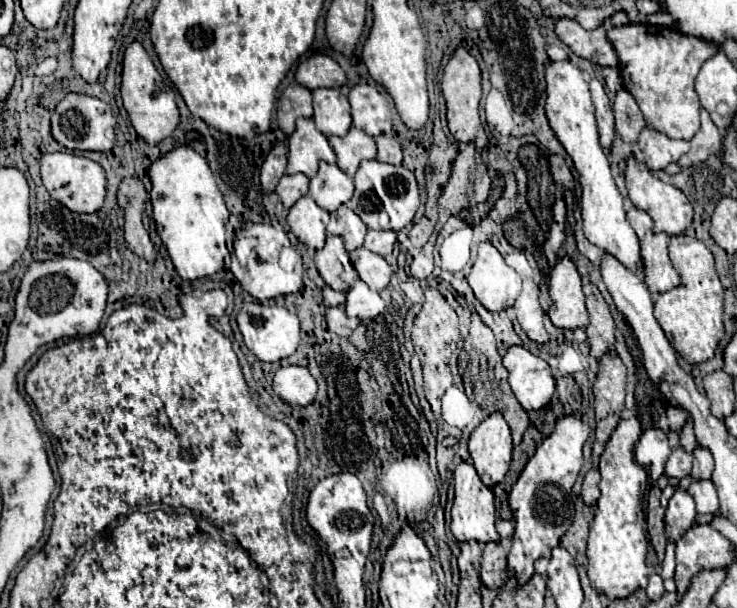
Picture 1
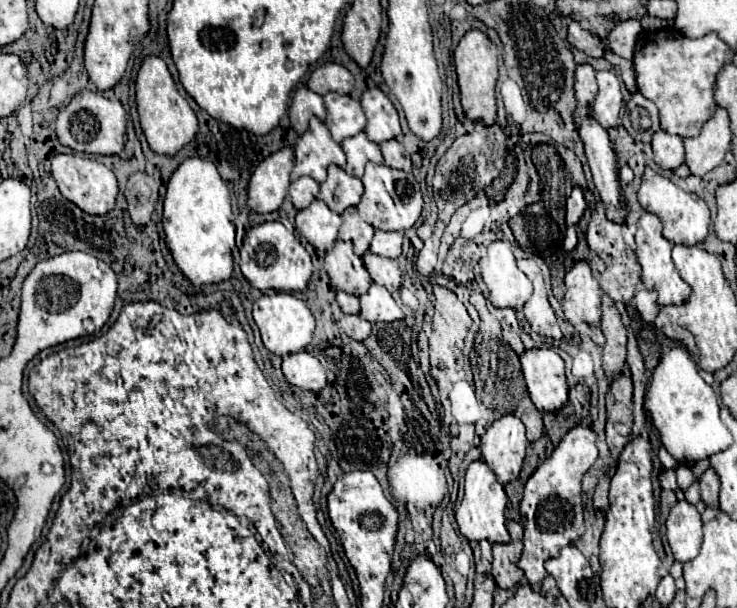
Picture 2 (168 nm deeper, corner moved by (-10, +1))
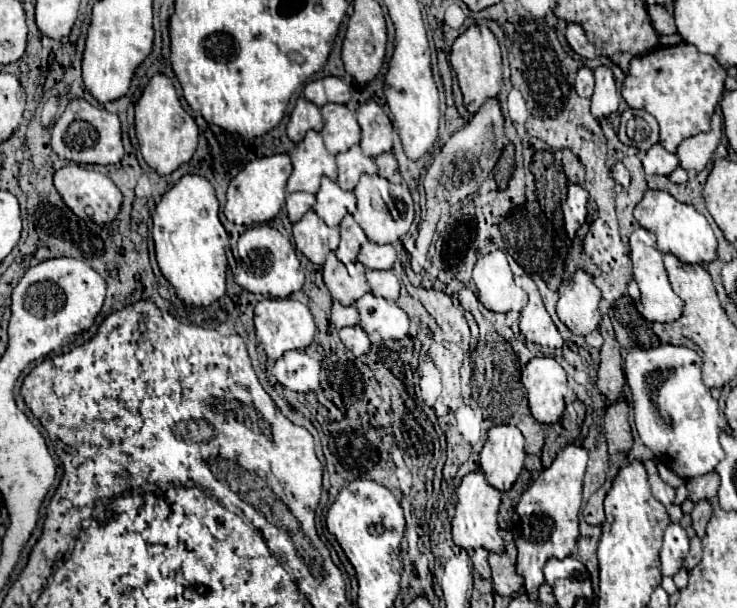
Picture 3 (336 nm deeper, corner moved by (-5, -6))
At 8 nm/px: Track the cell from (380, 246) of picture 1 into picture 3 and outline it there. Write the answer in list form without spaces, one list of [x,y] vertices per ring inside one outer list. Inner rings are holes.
[[[366,242],[358,254],[358,262],[370,270],[388,270],[392,268],[394,260],[396,260],[396,252],[390,244],[380,246],[374,242]]]

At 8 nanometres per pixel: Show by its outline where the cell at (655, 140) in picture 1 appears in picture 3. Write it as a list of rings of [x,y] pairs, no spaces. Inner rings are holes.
[[[654,144],[646,156],[642,158],[642,164],[644,164],[644,170],[646,174],[662,174],[662,176],[668,176],[672,170],[678,168],[678,156],[676,154],[670,154],[666,152],[660,144]]]

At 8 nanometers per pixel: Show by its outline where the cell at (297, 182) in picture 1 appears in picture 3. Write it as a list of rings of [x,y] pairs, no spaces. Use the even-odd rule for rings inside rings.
[[[308,192],[288,194],[286,196],[286,212],[288,212],[290,222],[298,222],[314,204],[316,204],[314,194],[308,194]]]

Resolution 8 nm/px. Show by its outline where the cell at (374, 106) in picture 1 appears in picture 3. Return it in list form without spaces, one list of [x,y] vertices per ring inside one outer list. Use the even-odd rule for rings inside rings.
[[[374,100],[362,104],[356,118],[362,128],[360,148],[364,150],[366,156],[374,158],[382,152],[392,150],[392,132],[394,132],[392,122]]]

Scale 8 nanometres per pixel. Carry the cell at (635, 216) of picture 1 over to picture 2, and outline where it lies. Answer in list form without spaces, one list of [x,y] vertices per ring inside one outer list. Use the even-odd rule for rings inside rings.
[[[643,213],[639,223],[637,223],[637,233],[635,233],[635,241],[637,241],[637,259],[643,267],[641,273],[641,281],[647,289],[655,289],[657,291],[657,303],[659,305],[681,305],[689,295],[691,295],[691,287],[679,277],[673,261],[671,261],[671,249],[673,243],[667,241],[661,235],[661,221],[659,217],[655,217],[653,213]]]

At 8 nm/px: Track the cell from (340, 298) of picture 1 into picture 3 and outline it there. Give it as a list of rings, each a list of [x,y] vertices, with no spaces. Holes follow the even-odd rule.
[[[334,302],[332,322],[338,330],[344,326],[356,326],[358,324],[358,310],[354,306],[342,306],[340,302]]]

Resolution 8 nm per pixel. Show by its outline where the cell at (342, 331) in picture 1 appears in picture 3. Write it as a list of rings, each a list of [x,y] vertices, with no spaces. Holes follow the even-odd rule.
[[[350,326],[350,328],[342,328],[340,332],[340,340],[342,344],[354,354],[354,356],[362,356],[370,350],[370,340],[366,336],[366,332],[360,326]]]

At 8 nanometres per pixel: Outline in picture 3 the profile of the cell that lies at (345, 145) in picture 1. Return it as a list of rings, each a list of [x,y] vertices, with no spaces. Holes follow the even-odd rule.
[[[352,146],[348,152],[338,154],[336,164],[338,164],[338,186],[342,190],[354,190],[362,174],[376,174],[374,160],[364,156],[360,146]]]

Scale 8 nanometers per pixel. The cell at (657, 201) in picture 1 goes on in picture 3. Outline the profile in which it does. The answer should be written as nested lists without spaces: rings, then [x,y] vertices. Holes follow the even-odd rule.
[[[648,190],[642,198],[642,202],[636,206],[634,216],[642,228],[656,234],[656,246],[660,252],[674,254],[678,260],[682,260],[686,264],[704,266],[704,264],[710,264],[710,260],[716,260],[718,240],[716,240],[708,220],[694,206],[678,202],[668,192]]]

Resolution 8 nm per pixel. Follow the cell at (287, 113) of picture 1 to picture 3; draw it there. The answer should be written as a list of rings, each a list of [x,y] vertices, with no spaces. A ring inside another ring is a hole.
[[[298,98],[296,108],[292,110],[290,122],[286,126],[288,138],[298,144],[298,142],[304,140],[308,130],[320,132],[322,126],[324,126],[324,122],[322,122],[322,116],[320,116],[320,108],[316,104],[312,104],[310,100],[306,100],[306,98]]]

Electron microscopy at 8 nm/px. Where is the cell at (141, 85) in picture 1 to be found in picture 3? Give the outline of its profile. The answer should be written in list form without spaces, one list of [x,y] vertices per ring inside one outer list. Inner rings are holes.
[[[156,74],[144,88],[136,104],[136,136],[140,142],[142,158],[160,176],[172,174],[176,168],[186,164],[198,146],[198,126],[194,118],[182,108],[176,88],[170,78]]]

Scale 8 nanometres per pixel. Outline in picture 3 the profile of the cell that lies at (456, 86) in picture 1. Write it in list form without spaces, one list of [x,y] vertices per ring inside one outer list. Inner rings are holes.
[[[472,24],[466,32],[462,32],[452,44],[450,64],[456,72],[460,90],[464,94],[464,104],[470,114],[474,114],[488,98],[498,96],[502,86],[502,56],[500,56],[498,40],[490,28]]]

